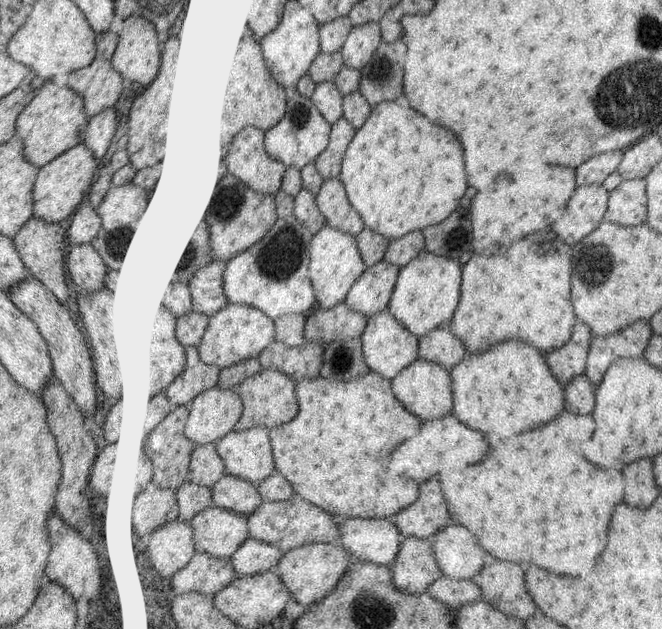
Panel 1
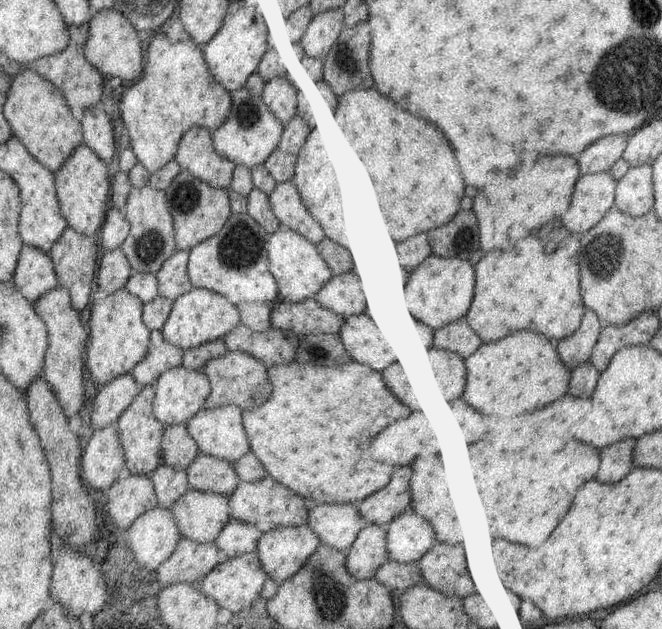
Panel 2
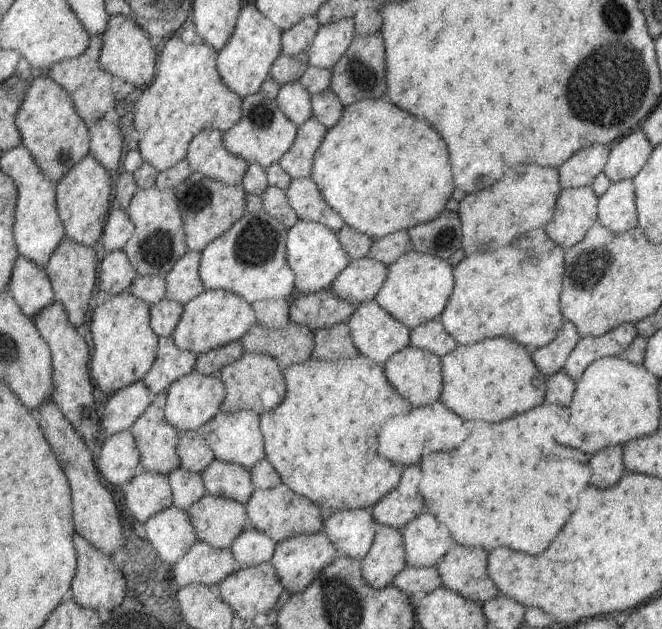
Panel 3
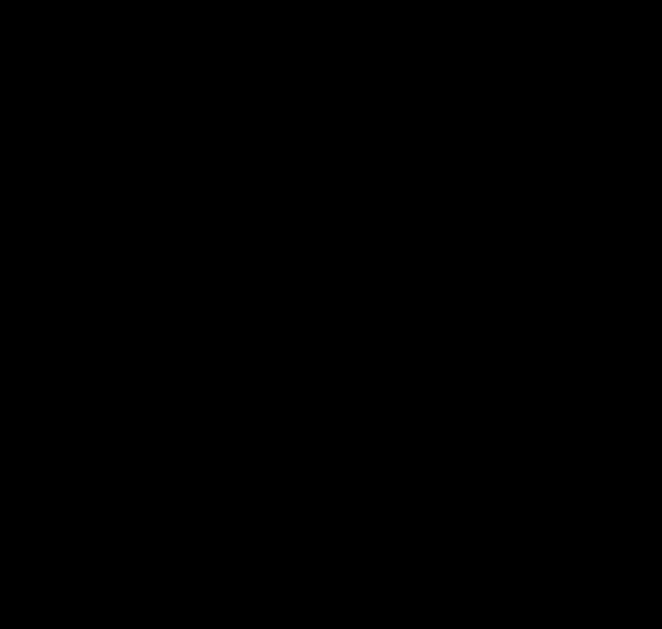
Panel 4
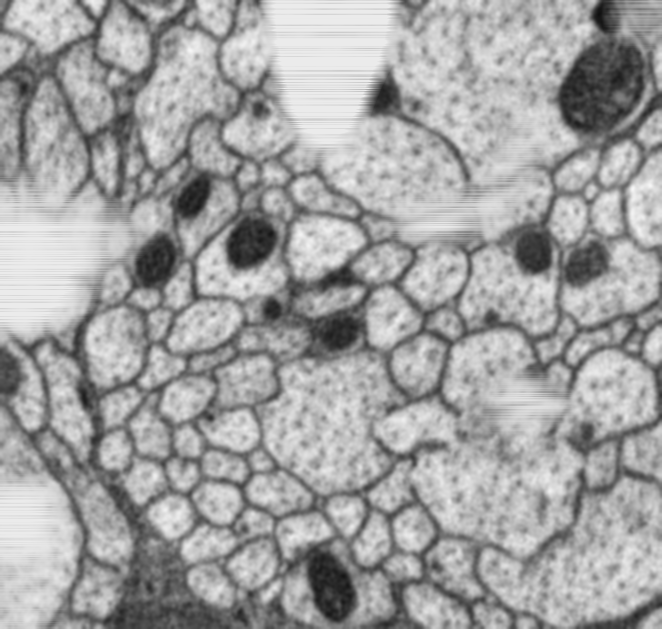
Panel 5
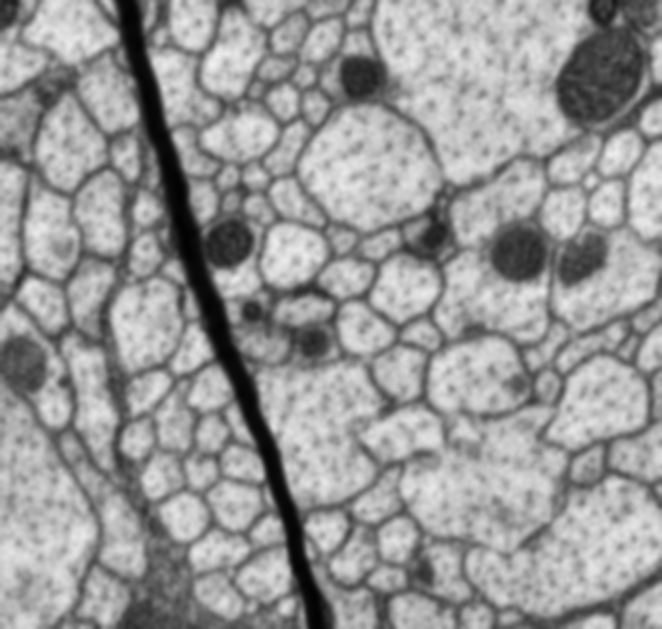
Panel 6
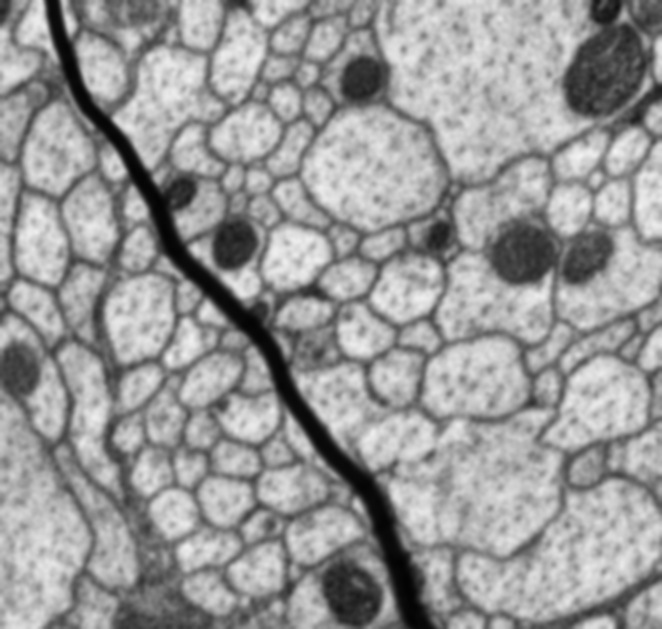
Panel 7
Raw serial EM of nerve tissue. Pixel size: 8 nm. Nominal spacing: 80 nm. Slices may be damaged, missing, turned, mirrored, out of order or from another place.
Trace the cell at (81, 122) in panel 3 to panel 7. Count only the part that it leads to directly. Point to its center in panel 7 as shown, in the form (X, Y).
(57, 152)

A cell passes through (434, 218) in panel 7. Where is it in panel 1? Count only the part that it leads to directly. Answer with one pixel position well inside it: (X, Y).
(453, 237)

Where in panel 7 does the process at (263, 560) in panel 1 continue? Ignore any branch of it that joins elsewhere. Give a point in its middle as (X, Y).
(261, 526)

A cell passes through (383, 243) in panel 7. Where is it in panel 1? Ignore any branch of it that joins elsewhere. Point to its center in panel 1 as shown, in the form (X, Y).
(403, 251)

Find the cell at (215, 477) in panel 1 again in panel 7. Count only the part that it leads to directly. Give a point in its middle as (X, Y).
(201, 433)

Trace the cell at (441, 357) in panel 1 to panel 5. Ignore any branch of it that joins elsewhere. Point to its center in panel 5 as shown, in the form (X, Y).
(444, 320)

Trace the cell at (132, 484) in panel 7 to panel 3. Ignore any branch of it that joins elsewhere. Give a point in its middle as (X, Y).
(149, 493)

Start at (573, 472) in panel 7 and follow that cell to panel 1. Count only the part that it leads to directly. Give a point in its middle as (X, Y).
(638, 481)

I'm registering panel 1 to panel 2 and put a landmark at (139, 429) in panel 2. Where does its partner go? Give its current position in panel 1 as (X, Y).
(169, 444)

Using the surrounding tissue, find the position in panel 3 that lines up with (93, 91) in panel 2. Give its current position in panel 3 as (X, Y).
(109, 95)

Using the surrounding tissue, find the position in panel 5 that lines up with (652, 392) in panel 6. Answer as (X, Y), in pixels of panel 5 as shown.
(660, 383)

